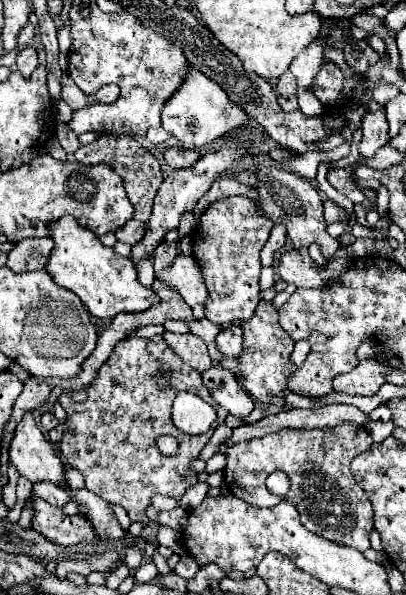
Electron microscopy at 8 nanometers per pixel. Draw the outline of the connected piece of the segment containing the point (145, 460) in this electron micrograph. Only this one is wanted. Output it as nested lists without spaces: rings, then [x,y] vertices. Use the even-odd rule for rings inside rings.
[[[157,334],[153,338],[121,340],[87,388],[85,402],[75,402],[71,390],[63,390],[59,396],[67,412],[67,428],[63,440],[57,444],[59,454],[63,454],[71,468],[77,468],[85,476],[87,490],[111,504],[123,506],[131,522],[147,524],[145,510],[151,506],[155,494],[179,500],[189,486],[197,484],[197,474],[189,468],[189,460],[199,458],[215,429],[212,426],[206,433],[189,435],[171,424],[171,404],[181,390],[201,394],[215,408],[217,424],[225,422],[229,412],[213,400],[201,382],[201,374],[165,344],[163,334]],[[161,434],[173,434],[177,438],[181,444],[177,456],[167,458],[157,452],[155,438]]]

